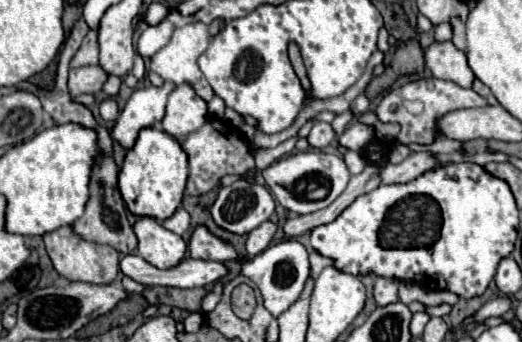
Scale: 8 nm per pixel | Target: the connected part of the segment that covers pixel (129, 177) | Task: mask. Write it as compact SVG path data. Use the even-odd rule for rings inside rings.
M150 126L140 130L136 144L126 152L124 166L118 174L120 194L128 210L136 216L150 216L156 220L166 220L180 208L186 180L188 180L186 150L182 150L182 144L176 138Z

